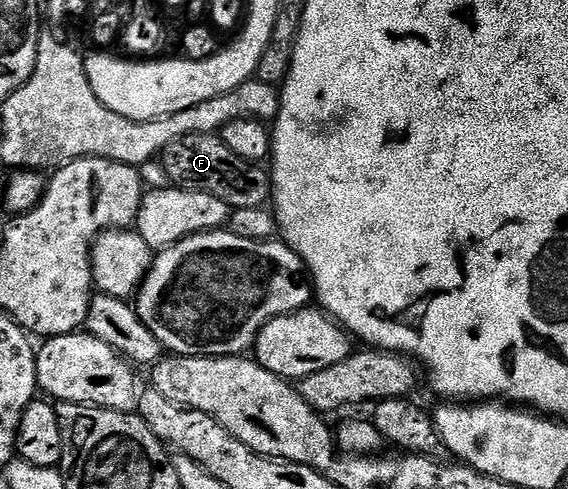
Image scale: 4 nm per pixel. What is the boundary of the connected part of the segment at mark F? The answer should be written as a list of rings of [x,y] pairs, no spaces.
[[[192,132],[168,144],[159,157],[165,167],[170,185],[195,190],[203,194],[215,194],[229,209],[243,207],[264,208],[271,200],[271,176],[264,167],[231,154],[221,141],[220,135],[207,132]]]

